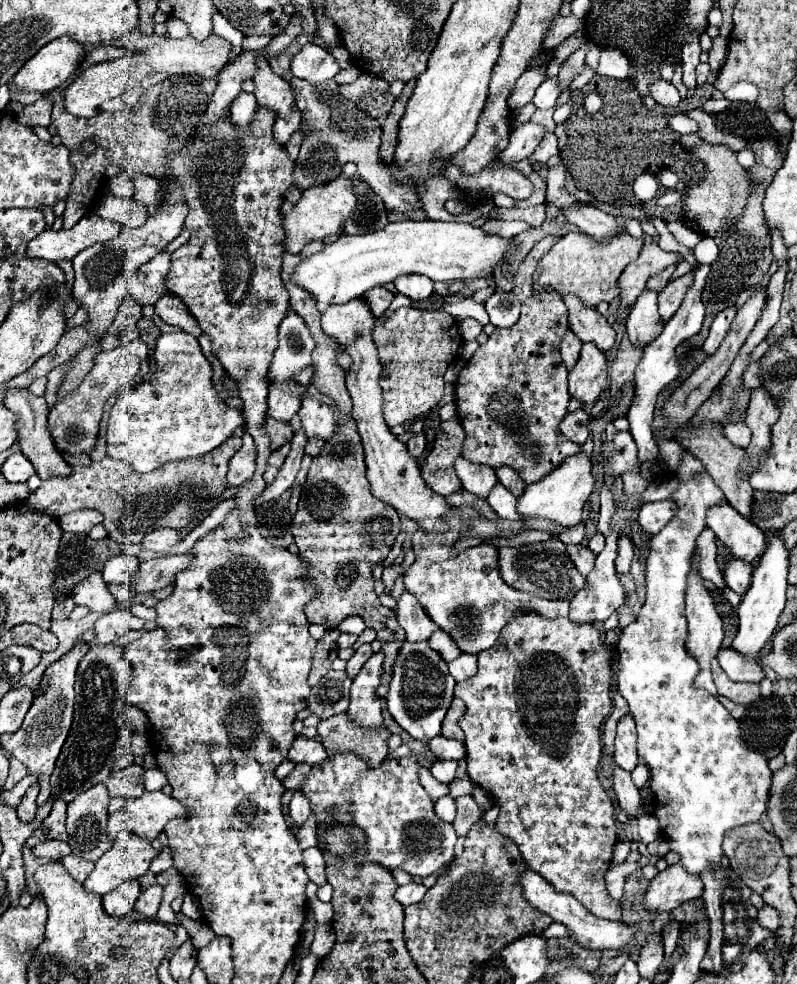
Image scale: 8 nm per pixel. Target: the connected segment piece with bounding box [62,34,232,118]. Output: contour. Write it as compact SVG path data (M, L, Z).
M212 34L210 40L198 42L192 36L182 40L164 40L142 54L124 54L122 58L108 60L102 64L94 64L82 70L66 88L64 88L64 110L76 118L92 118L102 112L118 112L132 108L138 98L154 84L180 76L180 74L196 74L202 78L214 78L224 64L228 64L232 44L222 36Z

